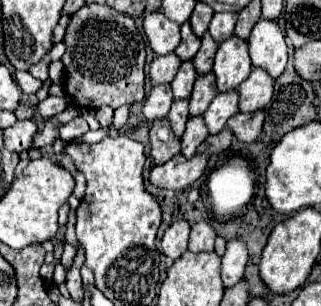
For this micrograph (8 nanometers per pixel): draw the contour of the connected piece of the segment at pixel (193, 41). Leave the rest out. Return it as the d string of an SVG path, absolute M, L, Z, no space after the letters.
M183 23L183 25L181 25L181 43L179 43L179 47L175 49L175 55L177 55L181 61L189 61L189 59L193 59L195 51L199 49L199 45L201 45L201 41L193 35L189 23Z

